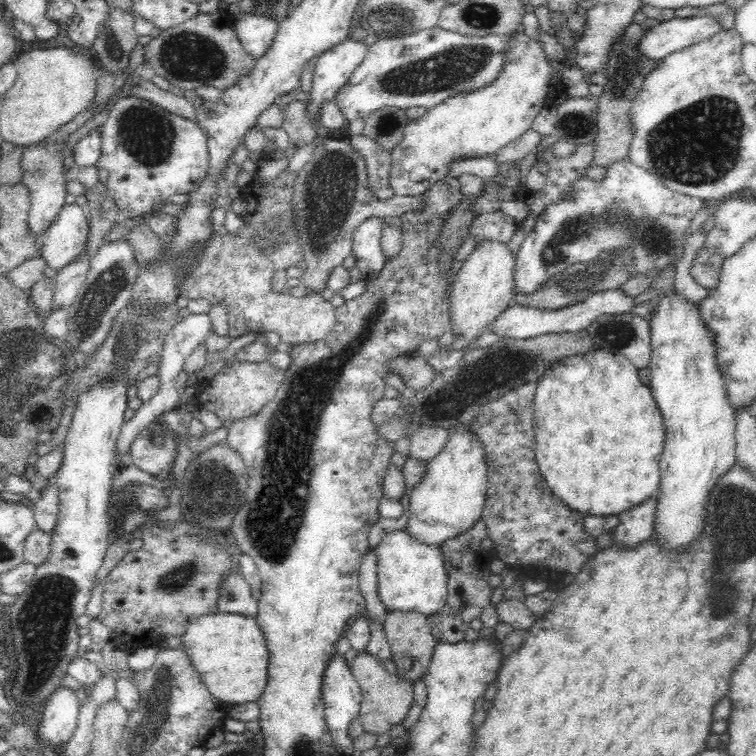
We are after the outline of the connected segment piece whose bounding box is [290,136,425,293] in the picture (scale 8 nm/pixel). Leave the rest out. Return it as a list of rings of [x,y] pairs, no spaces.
[[[318,138],[322,146],[298,172],[292,197],[293,228],[303,250],[305,267],[297,284],[304,284],[306,290],[322,293],[327,288],[326,280],[334,266],[340,266],[344,258],[351,254],[353,234],[360,224],[369,218],[398,218],[404,212],[424,207],[422,197],[416,195],[406,200],[383,202],[372,192],[364,157],[358,153],[347,139],[333,140]]]

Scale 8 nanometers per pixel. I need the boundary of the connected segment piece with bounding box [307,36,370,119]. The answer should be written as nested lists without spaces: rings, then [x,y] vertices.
[[[348,36],[317,56],[310,101],[307,103],[310,119],[319,116],[321,103],[334,100],[336,92],[348,82],[368,54],[369,46],[365,39]]]

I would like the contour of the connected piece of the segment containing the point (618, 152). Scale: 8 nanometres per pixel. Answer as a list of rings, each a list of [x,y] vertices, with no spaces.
[[[632,20],[628,28],[624,28],[622,38],[618,38],[612,48],[608,50],[608,60],[604,73],[608,77],[608,82],[604,84],[602,95],[597,100],[597,127],[598,134],[596,142],[596,152],[591,164],[606,168],[610,162],[624,159],[629,154],[630,144],[634,139],[634,127],[630,121],[632,114],[632,102],[636,100],[638,92],[644,86],[646,76],[660,66],[662,60],[654,60],[644,56],[637,50],[637,44],[644,34],[644,28]]]

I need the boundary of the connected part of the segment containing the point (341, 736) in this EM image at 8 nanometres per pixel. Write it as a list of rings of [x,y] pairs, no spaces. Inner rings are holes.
[[[340,653],[334,654],[330,661],[327,662],[322,682],[322,697],[325,704],[325,721],[329,731],[333,736],[338,754],[352,755],[354,742],[348,735],[348,727],[352,720],[358,718],[359,710],[363,700],[362,690],[359,683],[351,673],[349,664]]]

